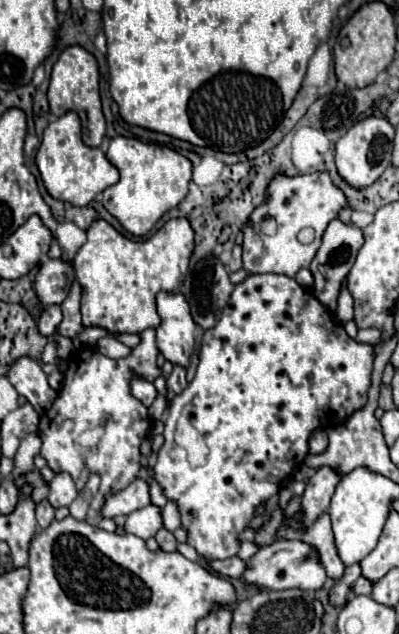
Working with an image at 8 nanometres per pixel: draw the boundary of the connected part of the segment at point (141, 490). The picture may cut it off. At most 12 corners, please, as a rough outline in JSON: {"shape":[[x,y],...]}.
{"shape":[[144,479],[120,493],[108,493],[102,517],[130,515],[148,505]]}

